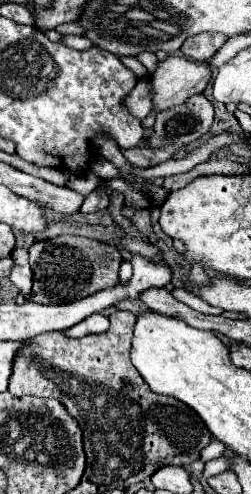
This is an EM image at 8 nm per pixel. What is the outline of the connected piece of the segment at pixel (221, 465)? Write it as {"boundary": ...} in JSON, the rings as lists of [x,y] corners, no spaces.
{"boundary":[[[222,454],[220,458],[216,458],[216,460],[212,460],[212,462],[206,462],[206,468],[204,468],[204,478],[216,476],[216,474],[220,474],[220,472],[228,470],[228,466],[230,466],[228,458],[230,458],[228,454]]]}

